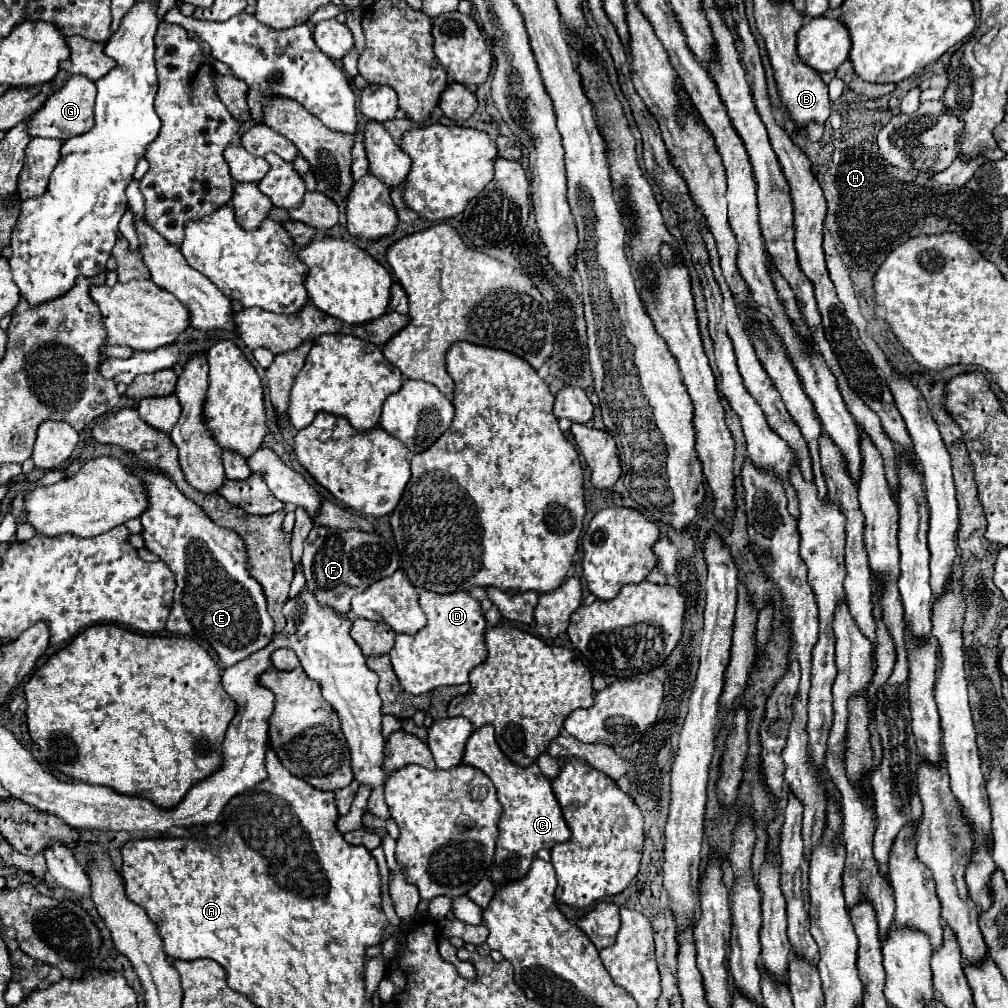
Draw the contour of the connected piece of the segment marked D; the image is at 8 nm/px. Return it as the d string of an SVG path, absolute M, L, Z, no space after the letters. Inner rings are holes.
M423 590L423 594L419 594L419 604L427 614L427 626L415 636L397 634L389 652L401 688L409 694L425 694L437 686L465 684L471 668L481 664L487 656L483 640L485 618L479 602L467 592L437 594Z

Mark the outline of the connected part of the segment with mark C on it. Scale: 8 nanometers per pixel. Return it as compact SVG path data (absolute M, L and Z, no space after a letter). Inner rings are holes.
M481 726L477 728L467 744L465 744L465 764L471 764L485 772L491 782L497 788L497 798L503 806L503 814L499 820L499 838L497 838L497 852L495 852L495 868L493 868L493 884L509 882L521 878L533 860L533 856L541 850L555 846L557 842L569 840L569 828L563 822L563 814L559 808L559 802L555 800L555 794L551 790L551 782L543 776L537 764L531 764L527 768L521 768L513 764L495 742L493 726ZM501 852L505 854L499 854Z

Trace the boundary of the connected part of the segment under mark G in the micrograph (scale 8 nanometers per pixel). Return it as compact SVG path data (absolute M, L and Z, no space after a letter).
M71 76L67 84L51 94L43 104L41 112L35 112L29 120L29 134L43 138L59 138L69 140L73 136L85 134L93 128L93 104L95 104L95 82L87 76Z

